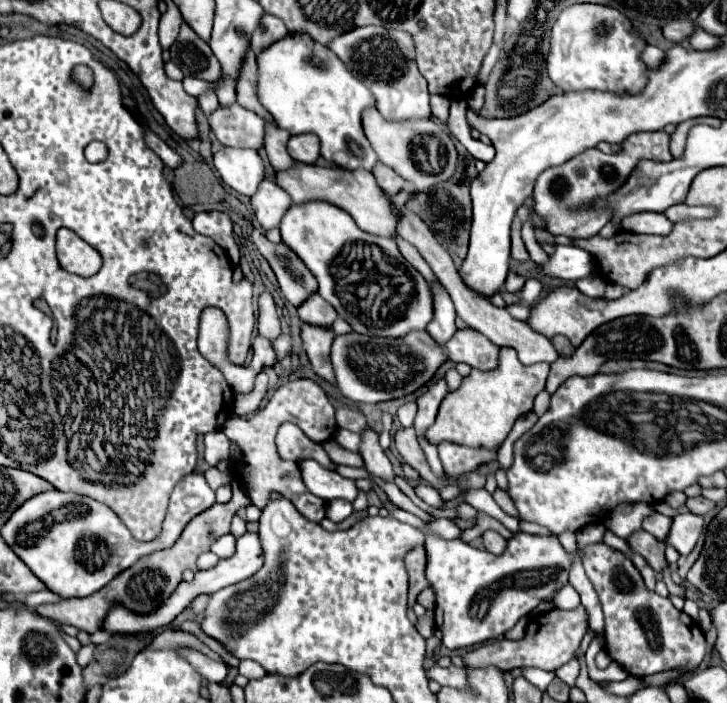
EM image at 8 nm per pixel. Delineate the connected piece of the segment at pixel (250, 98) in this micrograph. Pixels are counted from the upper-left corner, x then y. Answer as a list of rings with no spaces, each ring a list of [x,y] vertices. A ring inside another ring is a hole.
[[[250,50],[248,56],[246,56],[246,62],[242,66],[242,74],[240,74],[240,80],[238,80],[238,86],[236,86],[236,94],[238,94],[238,104],[248,108],[248,110],[254,110],[258,116],[262,116],[268,124],[274,124],[274,118],[270,116],[270,112],[258,102],[258,64],[256,64],[256,58],[254,58],[254,52]]]

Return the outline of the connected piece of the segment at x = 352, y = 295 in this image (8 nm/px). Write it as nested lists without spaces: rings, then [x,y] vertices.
[[[306,202],[292,204],[280,222],[282,242],[290,246],[302,258],[306,268],[318,280],[320,296],[334,306],[340,318],[344,318],[354,332],[366,336],[382,336],[382,338],[402,338],[414,330],[426,330],[430,318],[434,316],[434,296],[430,294],[430,284],[406,262],[400,254],[398,246],[390,238],[372,236],[356,226],[350,214],[332,206],[328,202]]]

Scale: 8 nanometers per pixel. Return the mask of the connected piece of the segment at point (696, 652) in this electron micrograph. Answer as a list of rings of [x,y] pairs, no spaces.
[[[594,544],[586,548],[582,564],[604,610],[606,652],[630,676],[644,678],[676,668],[676,664],[682,664],[682,656],[706,656],[706,638],[698,622],[676,610],[670,598],[650,592],[628,556],[606,544]]]

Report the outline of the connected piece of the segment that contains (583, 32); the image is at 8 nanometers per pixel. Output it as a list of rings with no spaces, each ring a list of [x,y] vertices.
[[[574,4],[560,12],[558,20],[552,26],[552,44],[546,58],[550,80],[564,92],[582,92],[582,90],[602,90],[612,94],[640,94],[646,86],[646,62],[642,62],[642,48],[646,40],[634,32],[632,22],[618,10],[602,4]]]

